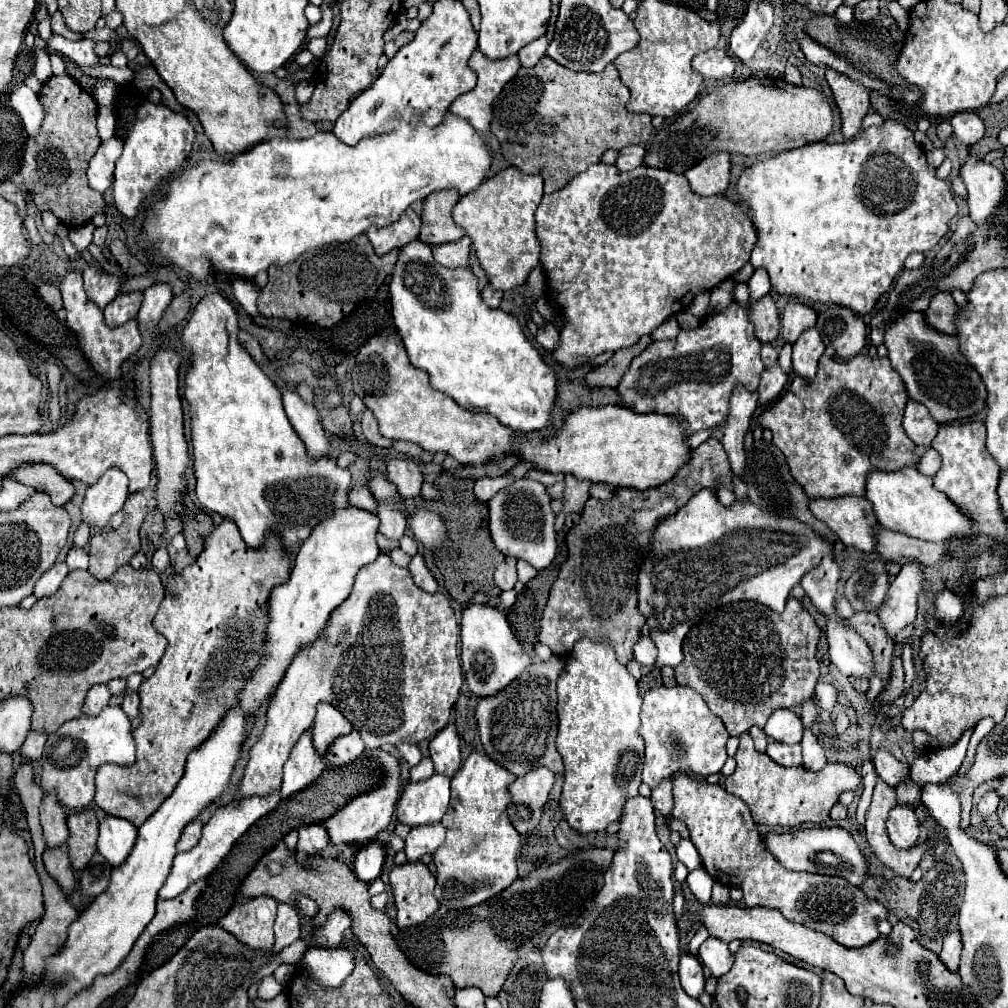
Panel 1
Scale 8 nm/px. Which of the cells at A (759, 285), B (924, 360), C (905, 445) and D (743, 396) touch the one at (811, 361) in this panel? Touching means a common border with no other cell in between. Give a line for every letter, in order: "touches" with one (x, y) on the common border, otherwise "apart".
A: apart
B: apart
C: touches (815, 371)
D: apart

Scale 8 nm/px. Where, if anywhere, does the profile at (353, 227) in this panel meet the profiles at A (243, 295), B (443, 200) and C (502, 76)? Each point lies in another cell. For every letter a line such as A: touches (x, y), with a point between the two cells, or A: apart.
A: touches (243, 277)
B: touches (443, 190)
C: touches (465, 120)

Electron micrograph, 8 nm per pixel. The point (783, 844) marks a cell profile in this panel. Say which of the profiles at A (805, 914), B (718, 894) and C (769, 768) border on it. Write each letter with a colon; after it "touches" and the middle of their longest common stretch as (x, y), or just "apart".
A: touches (805, 871)
B: apart
C: touches (816, 825)

